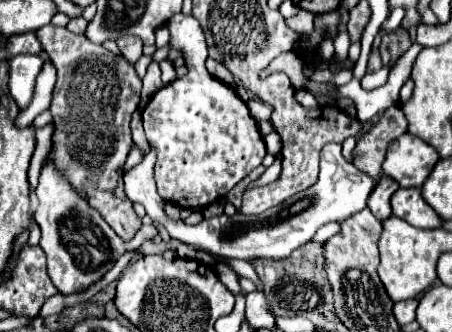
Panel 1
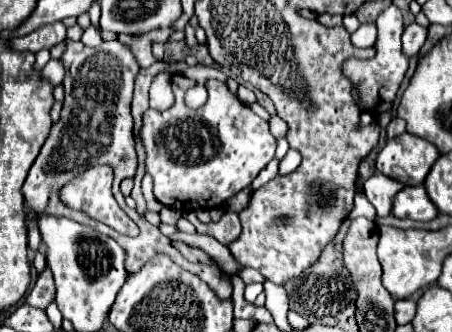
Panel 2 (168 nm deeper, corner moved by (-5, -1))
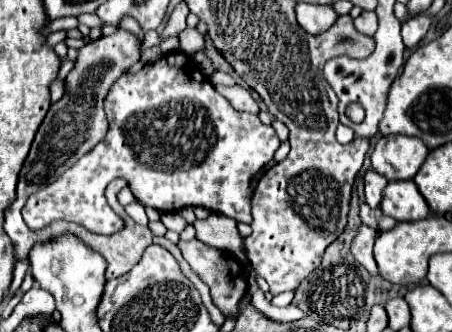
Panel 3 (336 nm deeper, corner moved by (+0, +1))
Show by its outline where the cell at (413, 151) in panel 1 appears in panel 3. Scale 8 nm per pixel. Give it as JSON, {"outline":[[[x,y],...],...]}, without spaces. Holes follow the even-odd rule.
{"outline":[[[408,135],[380,137],[372,151],[372,169],[384,175],[388,181],[414,179],[418,169],[428,157],[424,141]]]}

